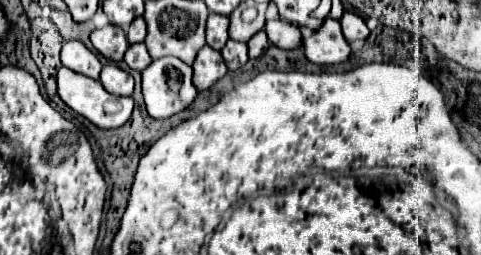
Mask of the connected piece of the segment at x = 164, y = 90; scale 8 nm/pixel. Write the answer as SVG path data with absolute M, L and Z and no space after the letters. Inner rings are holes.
M172 56L154 60L142 72L142 94L144 94L144 102L146 102L146 112L152 118L170 118L174 114L182 112L184 108L188 108L194 102L194 98L198 94L198 90L192 84L192 68Z

